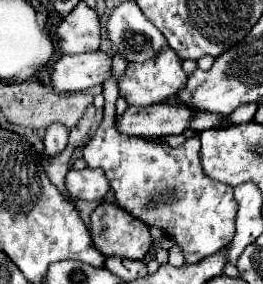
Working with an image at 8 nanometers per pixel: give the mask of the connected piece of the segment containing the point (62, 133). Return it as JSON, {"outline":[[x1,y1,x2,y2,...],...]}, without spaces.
{"outline":[[51,126,51,128,47,128,45,138,43,138,43,152,47,156,57,156,59,152,65,150,67,138,69,138,69,130,65,126]]}

